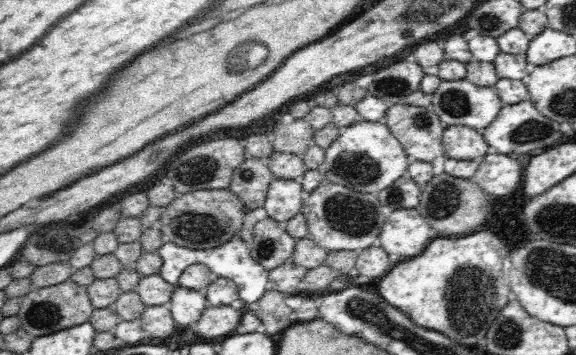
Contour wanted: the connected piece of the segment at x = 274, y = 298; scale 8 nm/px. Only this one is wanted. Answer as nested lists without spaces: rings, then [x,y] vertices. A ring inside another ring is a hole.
[[[270,288],[255,303],[248,304],[248,309],[261,320],[262,327],[265,327],[269,335],[279,333],[281,329],[291,326],[294,321],[291,317],[294,309],[285,303],[283,292]]]

